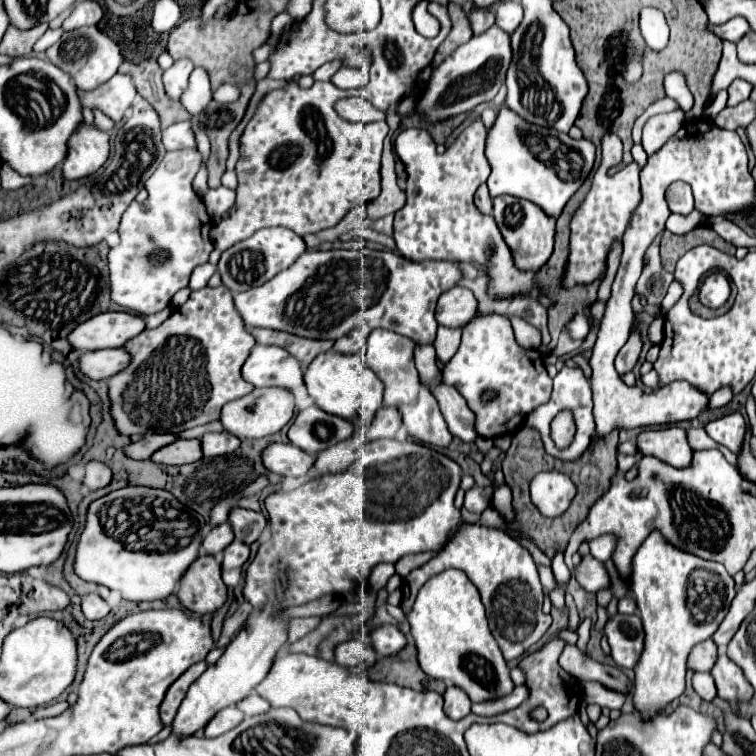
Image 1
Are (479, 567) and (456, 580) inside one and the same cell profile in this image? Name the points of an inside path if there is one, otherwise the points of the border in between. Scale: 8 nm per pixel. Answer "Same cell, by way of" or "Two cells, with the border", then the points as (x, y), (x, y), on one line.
Two cells, with the border (411, 611), (420, 588), (432, 576), (438, 575), (444, 570), (458, 569), (463, 570), (480, 591), (489, 625)

